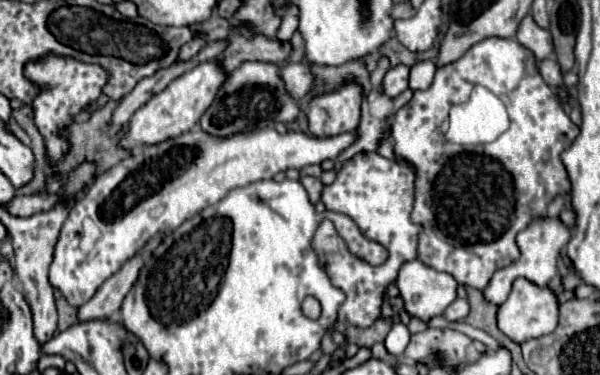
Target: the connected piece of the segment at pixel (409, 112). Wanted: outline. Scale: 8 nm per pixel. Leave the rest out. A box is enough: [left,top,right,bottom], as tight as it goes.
[388,38,580,290]

